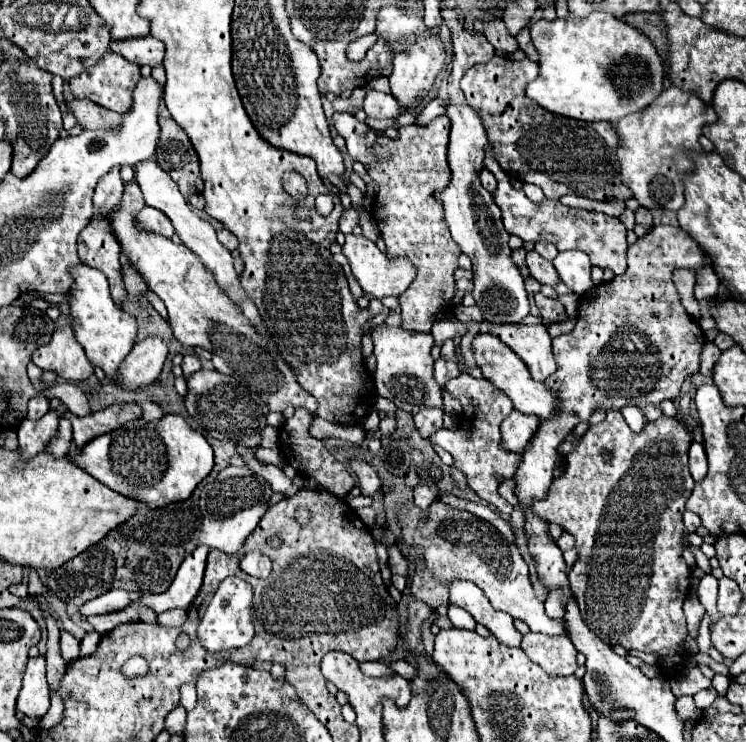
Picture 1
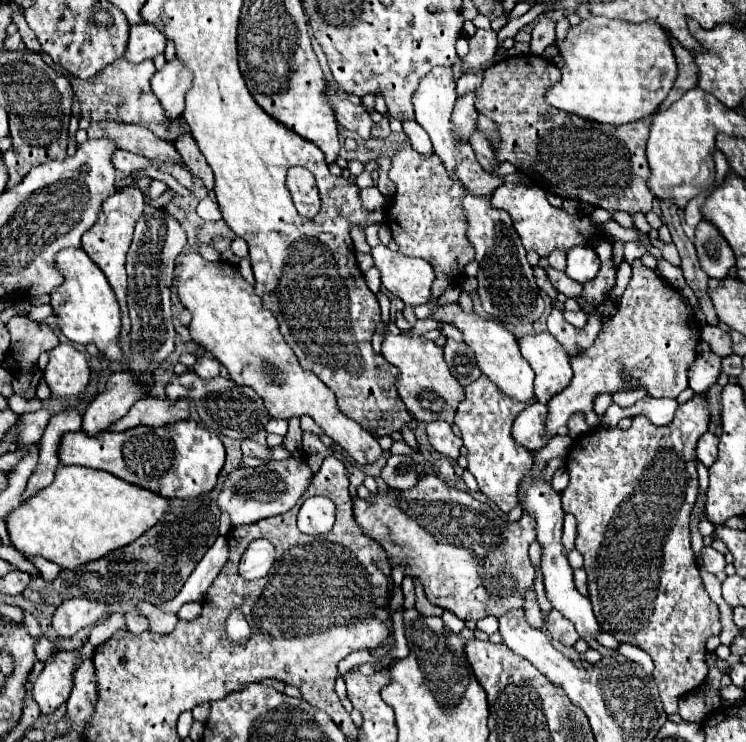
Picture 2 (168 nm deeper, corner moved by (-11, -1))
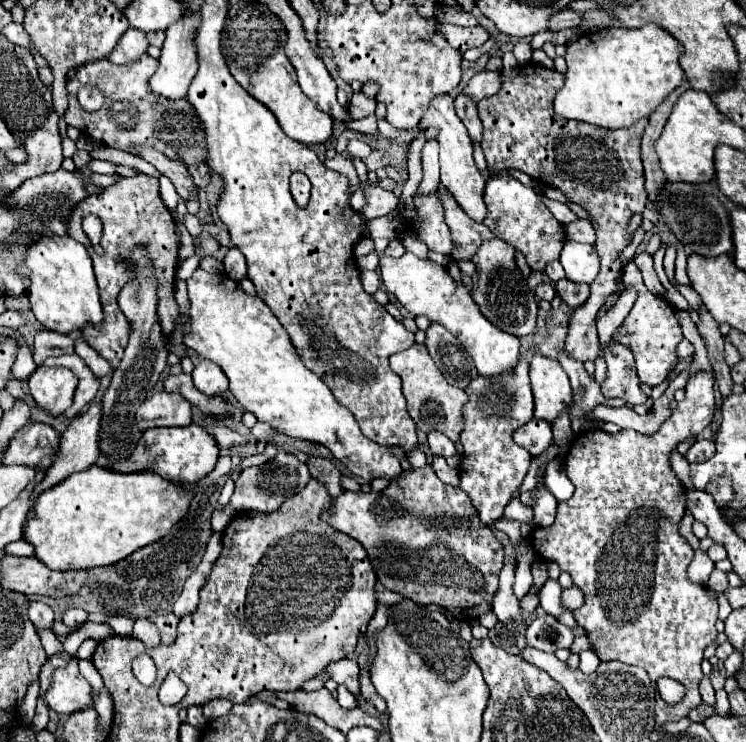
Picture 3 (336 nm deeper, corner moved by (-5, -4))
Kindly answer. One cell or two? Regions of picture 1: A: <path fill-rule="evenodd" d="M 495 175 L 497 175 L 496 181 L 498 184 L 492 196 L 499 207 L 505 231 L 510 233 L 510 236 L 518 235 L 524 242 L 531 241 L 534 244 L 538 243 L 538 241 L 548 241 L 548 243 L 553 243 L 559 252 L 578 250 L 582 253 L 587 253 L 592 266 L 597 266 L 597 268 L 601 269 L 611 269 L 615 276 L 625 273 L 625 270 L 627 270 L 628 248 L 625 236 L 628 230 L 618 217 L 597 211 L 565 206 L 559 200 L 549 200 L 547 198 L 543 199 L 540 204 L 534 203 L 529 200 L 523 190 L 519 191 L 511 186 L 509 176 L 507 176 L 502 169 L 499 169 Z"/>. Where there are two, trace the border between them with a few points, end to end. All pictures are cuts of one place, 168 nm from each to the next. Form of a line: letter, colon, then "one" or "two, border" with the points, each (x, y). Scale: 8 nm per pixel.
A: one

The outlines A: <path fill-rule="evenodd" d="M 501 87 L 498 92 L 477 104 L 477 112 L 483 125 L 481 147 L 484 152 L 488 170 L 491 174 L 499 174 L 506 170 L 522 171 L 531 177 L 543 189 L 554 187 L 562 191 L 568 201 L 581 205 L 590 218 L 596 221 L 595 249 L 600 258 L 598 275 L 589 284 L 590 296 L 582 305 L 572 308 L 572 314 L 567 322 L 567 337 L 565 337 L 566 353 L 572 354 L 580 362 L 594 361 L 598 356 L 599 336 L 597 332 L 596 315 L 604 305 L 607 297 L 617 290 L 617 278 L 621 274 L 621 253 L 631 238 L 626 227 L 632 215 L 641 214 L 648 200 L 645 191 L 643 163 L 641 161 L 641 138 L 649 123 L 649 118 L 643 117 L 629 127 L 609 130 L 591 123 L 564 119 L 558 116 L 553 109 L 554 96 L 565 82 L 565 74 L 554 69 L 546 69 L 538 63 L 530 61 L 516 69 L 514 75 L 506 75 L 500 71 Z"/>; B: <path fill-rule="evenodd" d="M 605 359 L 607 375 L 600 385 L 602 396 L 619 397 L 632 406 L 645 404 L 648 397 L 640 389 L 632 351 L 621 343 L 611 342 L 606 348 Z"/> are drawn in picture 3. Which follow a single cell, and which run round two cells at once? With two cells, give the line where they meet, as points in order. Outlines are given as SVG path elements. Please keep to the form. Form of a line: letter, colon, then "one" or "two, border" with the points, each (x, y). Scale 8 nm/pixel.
A: one
B: one

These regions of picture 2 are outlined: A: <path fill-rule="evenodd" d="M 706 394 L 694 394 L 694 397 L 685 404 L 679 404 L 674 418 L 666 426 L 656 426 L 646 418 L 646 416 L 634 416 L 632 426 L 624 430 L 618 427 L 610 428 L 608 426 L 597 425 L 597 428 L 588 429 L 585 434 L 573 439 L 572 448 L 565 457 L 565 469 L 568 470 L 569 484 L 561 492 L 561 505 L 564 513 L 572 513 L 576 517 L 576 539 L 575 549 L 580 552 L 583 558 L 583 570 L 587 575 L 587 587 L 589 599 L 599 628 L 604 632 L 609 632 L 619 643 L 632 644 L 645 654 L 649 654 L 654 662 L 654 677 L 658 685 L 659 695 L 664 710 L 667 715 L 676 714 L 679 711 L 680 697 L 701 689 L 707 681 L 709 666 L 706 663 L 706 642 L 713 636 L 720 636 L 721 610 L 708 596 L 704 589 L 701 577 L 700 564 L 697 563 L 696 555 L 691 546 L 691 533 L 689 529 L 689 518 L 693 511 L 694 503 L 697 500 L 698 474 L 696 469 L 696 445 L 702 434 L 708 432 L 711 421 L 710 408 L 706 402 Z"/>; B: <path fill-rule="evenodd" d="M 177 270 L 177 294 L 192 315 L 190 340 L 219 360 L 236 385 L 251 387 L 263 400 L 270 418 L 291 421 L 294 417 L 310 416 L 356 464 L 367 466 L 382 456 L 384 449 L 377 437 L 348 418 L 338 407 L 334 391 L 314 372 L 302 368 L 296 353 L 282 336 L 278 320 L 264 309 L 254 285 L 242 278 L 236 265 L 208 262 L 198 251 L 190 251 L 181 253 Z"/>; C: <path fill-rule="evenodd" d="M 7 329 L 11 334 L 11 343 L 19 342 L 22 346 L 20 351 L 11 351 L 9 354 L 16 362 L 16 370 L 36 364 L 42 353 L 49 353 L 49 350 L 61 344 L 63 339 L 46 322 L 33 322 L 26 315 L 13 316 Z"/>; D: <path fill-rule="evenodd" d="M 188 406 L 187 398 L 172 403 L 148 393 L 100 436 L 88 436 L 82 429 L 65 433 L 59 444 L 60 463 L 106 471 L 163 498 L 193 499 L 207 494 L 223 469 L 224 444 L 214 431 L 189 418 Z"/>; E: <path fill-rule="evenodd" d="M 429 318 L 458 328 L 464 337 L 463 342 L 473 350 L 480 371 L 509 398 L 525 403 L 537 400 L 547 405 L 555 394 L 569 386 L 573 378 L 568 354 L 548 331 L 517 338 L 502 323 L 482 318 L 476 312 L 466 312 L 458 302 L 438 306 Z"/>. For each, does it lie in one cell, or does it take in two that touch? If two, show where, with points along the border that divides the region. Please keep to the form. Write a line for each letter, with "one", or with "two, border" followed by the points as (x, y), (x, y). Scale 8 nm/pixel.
A: one
B: one
C: one
D: two, border (189, 418), (159, 426), (138, 425), (123, 431), (109, 431)
E: two, border (519, 338), (518, 347), (521, 355), (529, 364), (534, 375), (532, 388), (535, 399)

